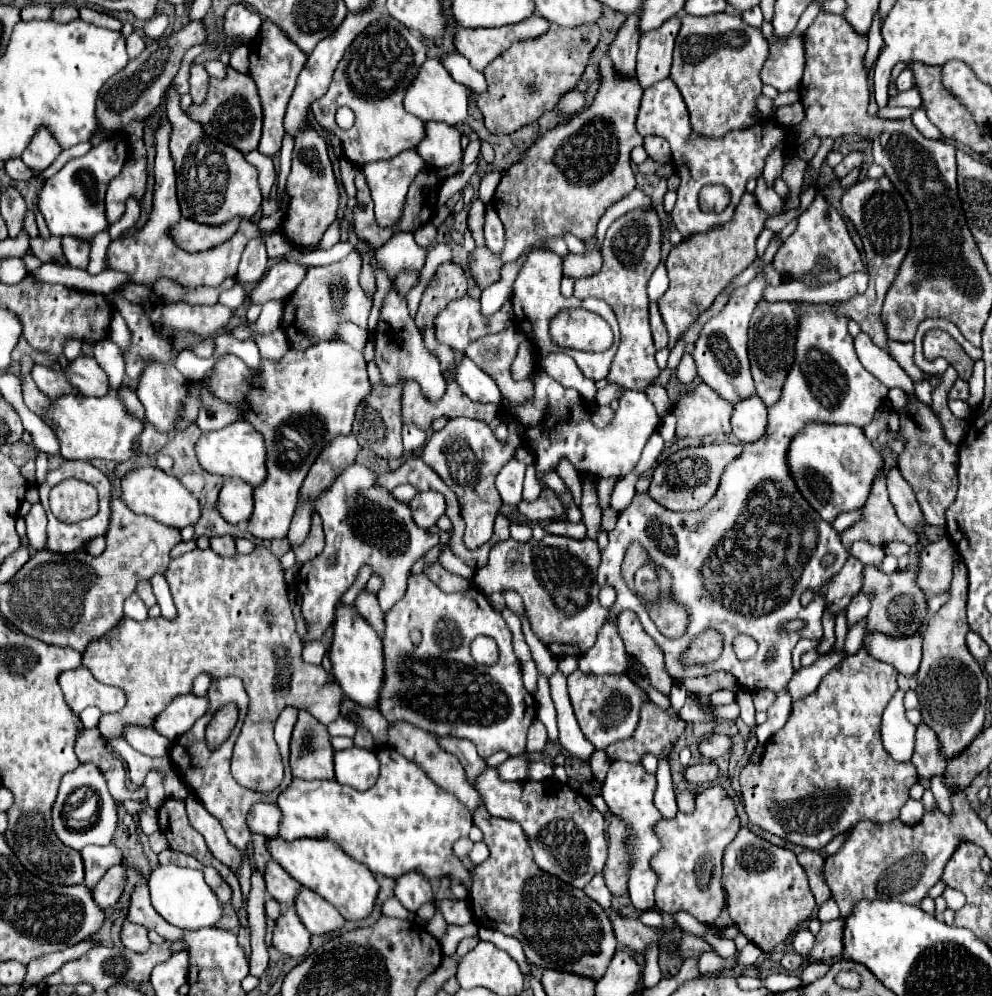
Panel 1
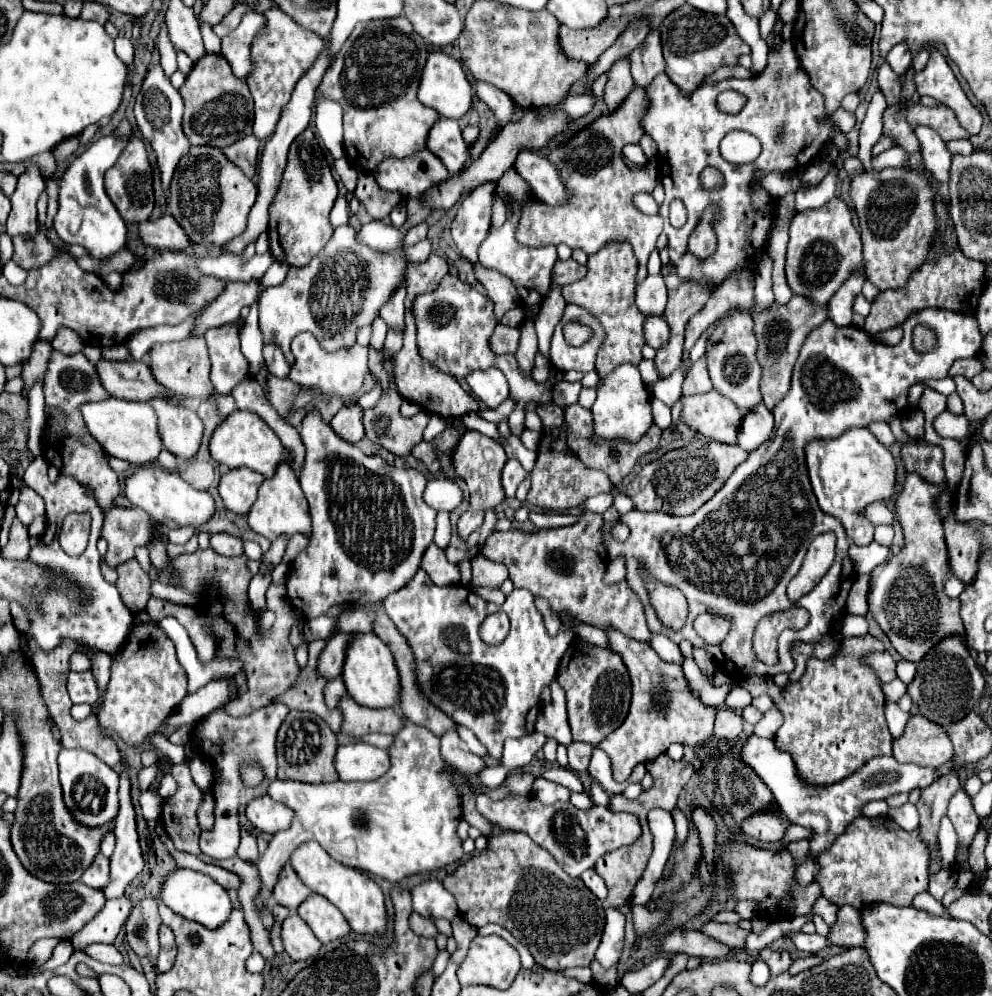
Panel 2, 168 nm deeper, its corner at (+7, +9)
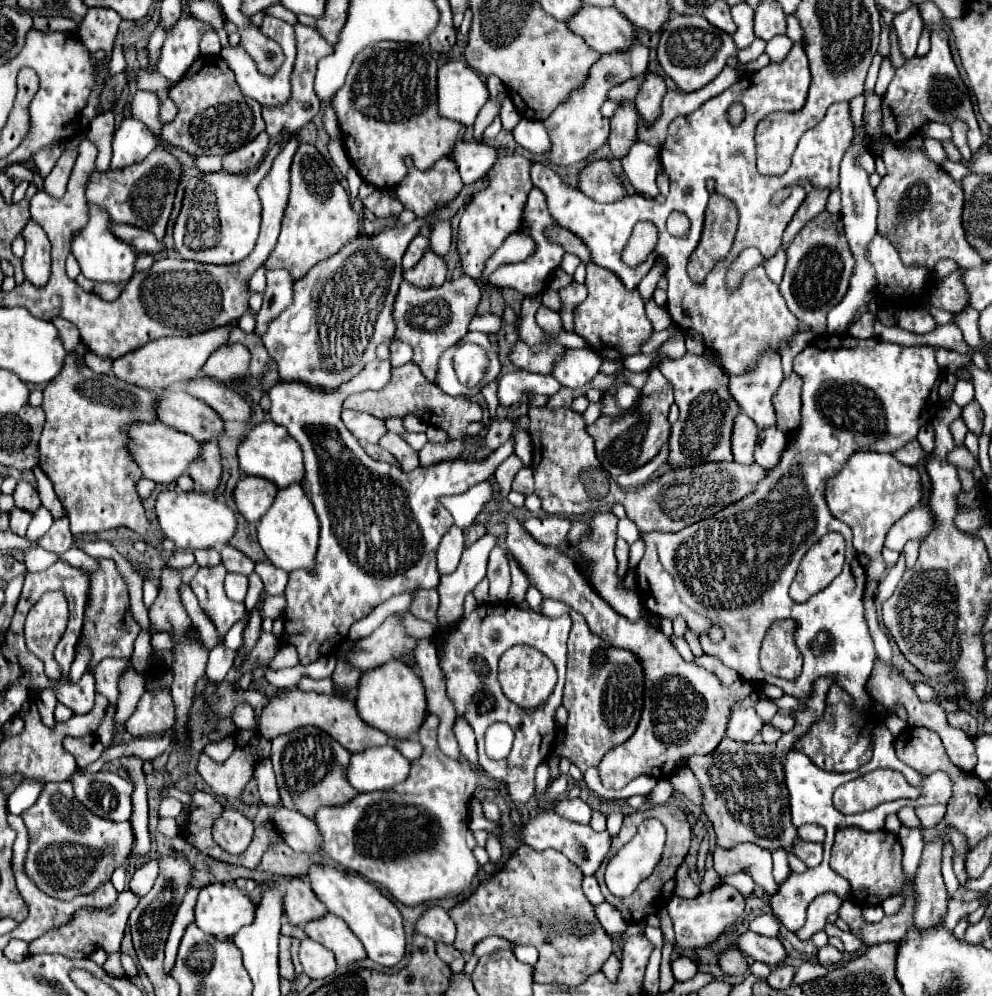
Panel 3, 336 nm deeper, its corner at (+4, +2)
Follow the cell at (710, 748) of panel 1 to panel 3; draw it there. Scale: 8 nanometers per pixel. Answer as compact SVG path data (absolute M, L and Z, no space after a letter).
M739 708L739 710L731 712L731 716L729 716L725 736L731 740L749 742L749 740L753 740L755 734L759 734L761 726L763 726L763 720L757 716L757 712L753 708Z

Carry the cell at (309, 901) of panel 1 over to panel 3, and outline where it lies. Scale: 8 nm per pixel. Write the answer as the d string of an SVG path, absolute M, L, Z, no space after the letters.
M333 914L321 916L319 920L305 924L303 930L307 932L307 936L311 940L329 948L335 954L335 960L339 966L347 966L347 964L367 956L359 938L349 930L349 926L341 918L337 918Z

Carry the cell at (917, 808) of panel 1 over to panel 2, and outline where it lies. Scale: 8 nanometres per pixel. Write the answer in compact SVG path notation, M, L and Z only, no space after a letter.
M906 803L902 807L890 809L888 813L892 817L892 821L896 821L904 831L916 831L918 829L918 813L916 807L912 803Z

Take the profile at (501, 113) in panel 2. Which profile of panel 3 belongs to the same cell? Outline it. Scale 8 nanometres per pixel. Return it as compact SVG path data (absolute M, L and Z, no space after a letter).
M521 118L521 122L513 128L513 138L519 146L527 148L533 154L545 154L549 150L549 136L539 120Z

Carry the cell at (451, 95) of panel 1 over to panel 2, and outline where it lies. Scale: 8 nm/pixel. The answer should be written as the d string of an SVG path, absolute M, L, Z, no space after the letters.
M430 53L426 67L424 67L422 81L420 81L418 97L420 97L422 105L436 109L440 113L440 117L460 119L472 107L472 85L468 81L468 75L466 75L462 63L446 53Z

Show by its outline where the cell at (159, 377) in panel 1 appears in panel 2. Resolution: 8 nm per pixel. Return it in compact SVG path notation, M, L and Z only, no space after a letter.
M156 397L154 401L150 401L150 405L158 415L164 447L182 461L192 459L200 449L200 441L204 433L204 425L200 417L192 409L174 403L166 397Z

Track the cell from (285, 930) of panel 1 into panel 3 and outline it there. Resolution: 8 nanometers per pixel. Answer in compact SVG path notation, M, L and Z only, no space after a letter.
M311 938L301 940L299 960L301 960L303 972L309 978L331 978L337 968L335 956L327 948L315 944L315 940L311 940Z

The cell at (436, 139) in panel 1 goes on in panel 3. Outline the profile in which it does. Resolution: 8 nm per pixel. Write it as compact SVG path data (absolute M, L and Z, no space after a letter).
M463 142L455 144L455 152L449 156L459 164L459 174L463 184L473 184L479 180L487 170L493 168L495 164L495 148L483 144L483 142Z

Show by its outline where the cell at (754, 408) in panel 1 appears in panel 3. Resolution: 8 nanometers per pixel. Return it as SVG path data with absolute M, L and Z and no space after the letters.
M777 426L765 428L763 438L755 448L755 462L765 470L771 470L779 462L779 456L785 450L785 446L787 446L787 436L779 432Z

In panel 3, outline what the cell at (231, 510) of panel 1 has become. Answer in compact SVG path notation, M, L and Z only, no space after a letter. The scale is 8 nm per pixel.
M241 476L233 490L237 510L249 522L257 522L269 510L275 494L277 486L259 476Z

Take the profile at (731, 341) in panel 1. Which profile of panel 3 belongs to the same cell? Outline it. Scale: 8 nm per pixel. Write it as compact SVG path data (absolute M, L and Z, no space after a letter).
M767 352L767 356L763 356L763 360L759 360L759 364L755 364L755 372L747 372L743 376L731 376L729 392L731 392L733 400L759 426L759 430L775 424L775 410L773 410L773 404L771 404L771 396L775 394L781 380L783 380L781 358L771 356L771 352Z

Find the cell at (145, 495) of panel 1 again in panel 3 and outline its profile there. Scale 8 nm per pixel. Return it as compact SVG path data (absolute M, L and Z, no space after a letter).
M181 488L161 490L155 500L155 514L163 534L169 540L173 540L179 550L213 548L217 544L227 544L235 534L235 526L237 526L235 514L227 504L197 490L191 492L183 492Z

